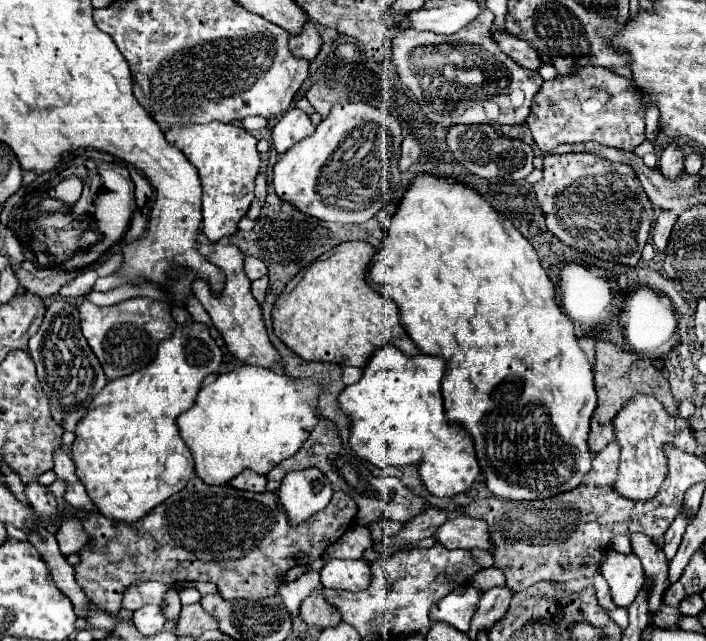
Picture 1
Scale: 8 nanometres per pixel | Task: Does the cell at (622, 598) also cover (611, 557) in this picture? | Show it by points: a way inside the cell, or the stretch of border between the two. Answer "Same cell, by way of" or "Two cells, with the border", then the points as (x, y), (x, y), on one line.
Same cell, by way of (619, 578)

